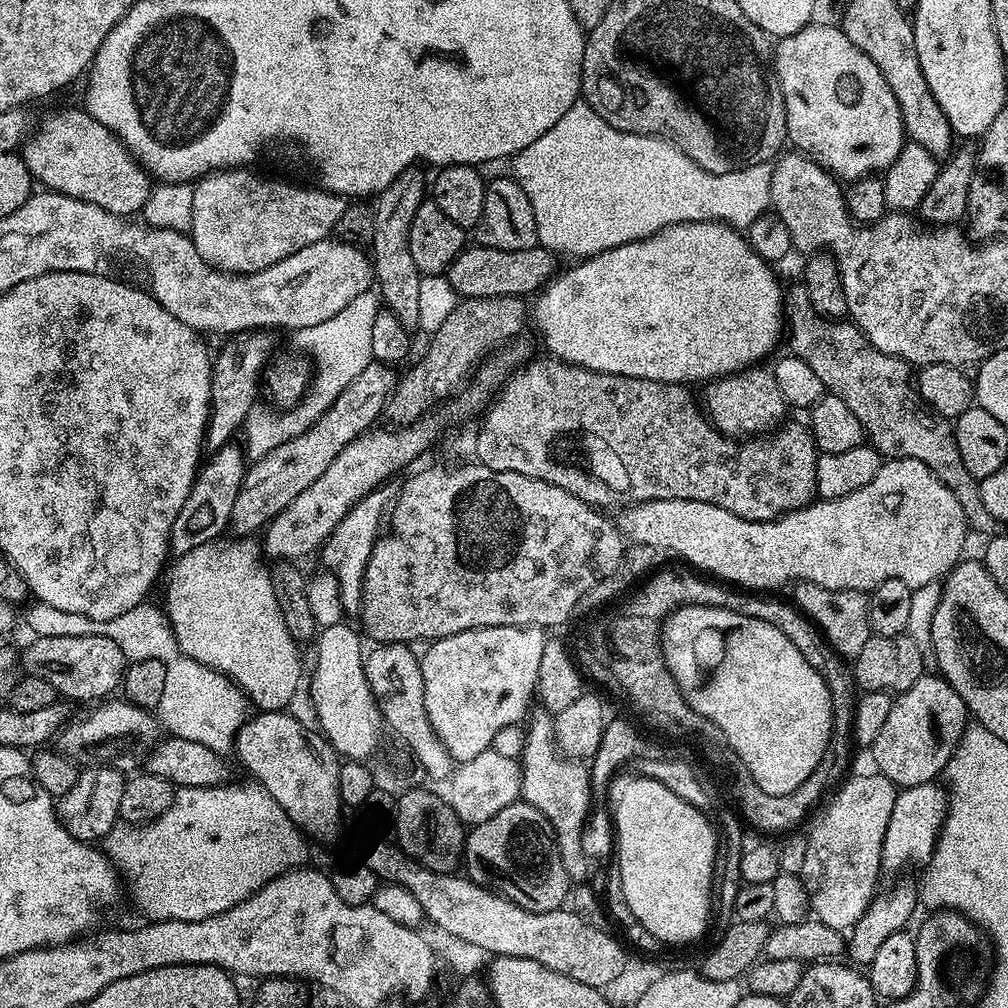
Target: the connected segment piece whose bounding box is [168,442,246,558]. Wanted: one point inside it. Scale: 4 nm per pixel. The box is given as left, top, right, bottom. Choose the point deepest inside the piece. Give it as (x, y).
(209, 507)

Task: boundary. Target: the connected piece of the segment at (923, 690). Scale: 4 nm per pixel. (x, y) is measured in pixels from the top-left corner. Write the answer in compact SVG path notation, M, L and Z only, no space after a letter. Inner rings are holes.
M939 674L920 676L918 682L914 682L914 686L910 686L910 690L899 693L893 699L890 714L882 726L882 731L878 734L878 738L874 738L870 755L872 755L873 762L876 763L875 771L900 788L933 783L948 767L950 758L969 723L968 707L962 702L962 698L958 698L954 686L947 684L944 677Z

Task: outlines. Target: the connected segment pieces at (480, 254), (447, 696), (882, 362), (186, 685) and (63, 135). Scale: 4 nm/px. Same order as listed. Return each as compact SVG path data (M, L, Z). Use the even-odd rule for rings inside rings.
M477 244L465 247L463 252L456 256L454 262L447 270L448 281L459 297L500 297L502 295L527 297L527 292L532 294L539 293L540 289L557 275L556 268L557 257L549 252L547 248L539 246L530 250L496 250L494 247L482 247Z
M494 626L459 632L441 640L431 641L425 647L428 649L425 650L424 656L422 652L419 661L424 679L426 714L430 718L430 726L434 726L446 750L450 750L453 761L463 762L477 758L478 754L496 744L496 735L503 728L518 723L520 719L523 721L529 715L533 707L532 700L534 702L536 696L538 662L542 659L545 639L545 633L535 626Z
M803 282L787 285L784 293L784 318L787 328L786 344L788 340L789 346L792 347L789 348L791 355L802 358L802 362L806 362L810 370L814 370L814 374L822 378L825 393L842 398L842 402L850 406L850 411L858 417L858 422L862 422L867 443L875 448L881 457L898 460L914 458L922 462L951 490L954 498L958 498L969 529L977 528L980 532L988 532L987 534L995 533L998 521L990 514L990 510L986 510L986 506L982 506L980 485L966 470L962 454L958 454L953 425L939 416L934 409L929 408L925 400L920 399L910 365L897 356L882 354L882 350L874 347L863 332L847 319L829 320L827 316L819 316L810 302L810 294L806 294Z
M32 602L25 612L23 609L22 620L28 623L33 637L109 636L118 642L129 661L154 658L162 662L166 666L166 694L162 694L158 709L160 724L171 735L186 738L190 742L202 742L202 746L210 746L210 750L215 752L228 754L233 751L236 736L249 715L249 701L229 676L208 668L180 649L172 633L172 623L161 607L158 609L151 602L145 602L134 606L134 610L126 610L126 614L118 614L118 618L91 620L70 614L67 610L57 610L55 606Z
M86 110L56 112L53 116L46 117L41 124L39 121L30 138L24 141L22 155L33 181L40 183L41 180L45 189L61 192L63 196L73 196L76 200L85 200L94 206L102 206L102 210L115 216L135 217L135 212L137 215L143 209L154 187L153 177L129 152L128 147Z

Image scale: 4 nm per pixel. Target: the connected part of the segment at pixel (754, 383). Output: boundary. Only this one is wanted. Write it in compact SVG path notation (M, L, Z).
M749 366L742 368L739 372L731 372L729 376L721 376L719 380L707 381L703 385L703 388L703 411L706 413L708 419L712 421L714 427L719 432L723 432L725 436L733 438L756 438L761 434L771 433L785 419L783 416L784 411L786 411L786 405L782 398L782 390L778 390L778 382L767 367Z

